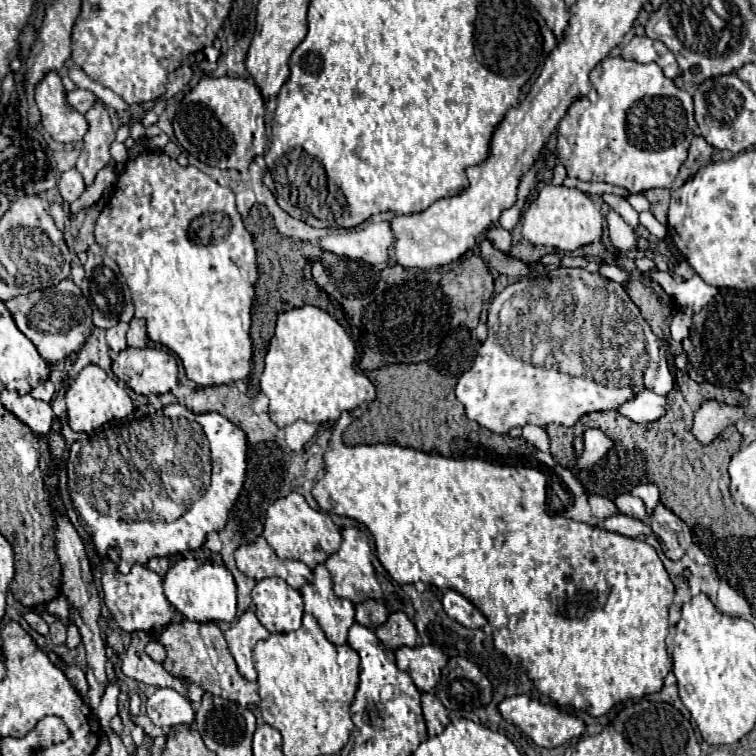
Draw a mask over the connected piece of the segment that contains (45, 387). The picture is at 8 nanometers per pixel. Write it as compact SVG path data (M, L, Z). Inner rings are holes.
M50 379L42 381L36 389L32 389L30 395L36 397L36 399L42 399L42 401L50 401L54 397L54 385L52 385L52 381Z

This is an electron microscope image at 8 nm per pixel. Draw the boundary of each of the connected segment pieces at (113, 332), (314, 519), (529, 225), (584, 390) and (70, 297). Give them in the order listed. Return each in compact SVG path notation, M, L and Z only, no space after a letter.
M118 323L112 329L106 329L106 341L114 353L126 349L126 331L128 331L128 323Z
M296 491L288 493L288 497L282 497L280 501L272 501L272 505L268 505L262 535L268 541L268 545L276 551L278 557L302 561L310 569L316 567L318 563L324 563L332 553L336 553L340 549L340 531L334 525L334 521L330 519L330 515L324 511L314 511L306 503L306 499Z
M564 185L542 187L538 197L530 201L522 219L522 237L532 245L574 251L600 239L600 235L602 235L600 207L586 193L578 189L568 189Z
M558 267L556 271L552 271L550 275L542 275L542 277L524 277L514 285L508 285L500 295L496 295L490 303L488 309L488 339L484 341L484 345L480 347L474 365L468 373L464 373L458 379L456 385L456 399L464 405L466 409L466 417L476 421L480 427L490 429L492 433L508 433L512 427L524 427L528 423L532 425L540 425L546 427L548 423L560 423L564 427L572 427L582 415L592 413L592 411L610 411L610 409L618 409L620 405L624 405L624 401L632 399L636 393L642 393L644 389L654 389L658 395L666 395L668 391L672 391L674 387L674 377L668 369L666 357L662 353L662 349L658 347L658 337L650 331L648 323L644 321L644 317L640 315L640 309L632 303L632 299L628 297L626 289L620 283L614 283L610 279L604 279L600 275L588 273L586 269L568 269L568 267Z
M64 279L52 289L40 289L28 295L14 297L6 301L6 307L12 313L16 327L36 345L38 353L50 365L66 359L70 353L80 351L80 347L86 343L94 327L88 299L82 295L80 287L76 287L72 279Z

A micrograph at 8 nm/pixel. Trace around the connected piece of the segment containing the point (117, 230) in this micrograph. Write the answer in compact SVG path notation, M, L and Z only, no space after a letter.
M148 151L138 155L136 159L126 163L124 173L118 177L114 195L110 199L110 203L100 211L98 219L96 219L96 229L94 229L94 237L96 243L100 247L106 249L106 253L116 261L116 265L120 267L120 273L126 279L126 285L132 293L132 301L134 301L134 317L142 317L148 323L148 337L154 343L162 343L166 345L170 351L174 351L186 369L186 377L194 383L198 383L200 387L212 387L212 385L224 385L230 381L244 381L250 373L250 357L252 357L252 341L250 341L250 311L252 311L252 299L254 299L254 283L258 279L258 267L256 267L256 251L252 245L252 235L244 229L242 217L236 211L234 205L234 193L228 187L218 185L212 177L208 177L206 173L202 173L200 169L196 169L194 165L178 165L176 159L170 159L166 153L156 153L156 151Z

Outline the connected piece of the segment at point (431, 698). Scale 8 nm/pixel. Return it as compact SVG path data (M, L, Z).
M422 693L422 713L424 713L430 737L440 735L450 721L448 711L444 709L444 705L440 703L440 699L434 693Z

